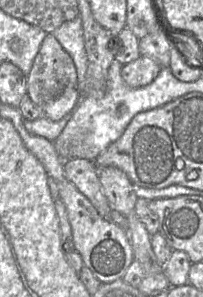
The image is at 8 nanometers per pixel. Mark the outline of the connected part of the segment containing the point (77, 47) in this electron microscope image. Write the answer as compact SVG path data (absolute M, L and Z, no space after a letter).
M77 16L73 20L64 21L51 34L73 59L77 70L77 88L83 94L88 59L85 51L81 18Z

